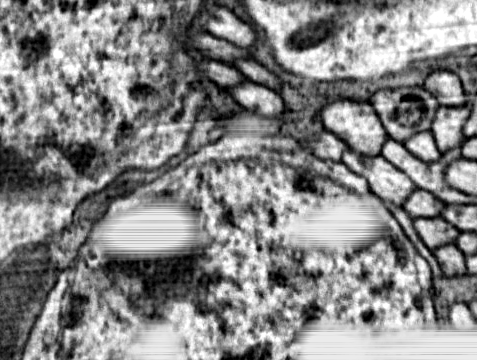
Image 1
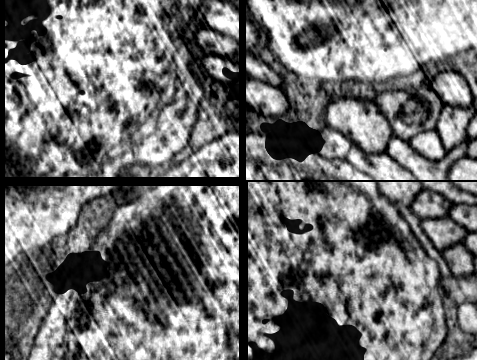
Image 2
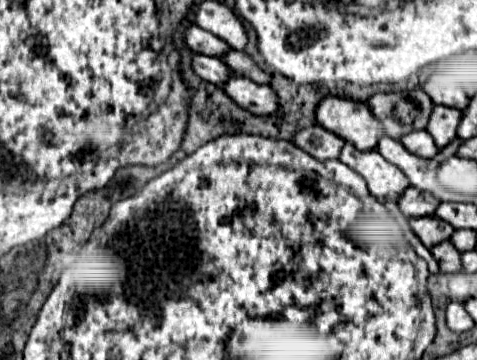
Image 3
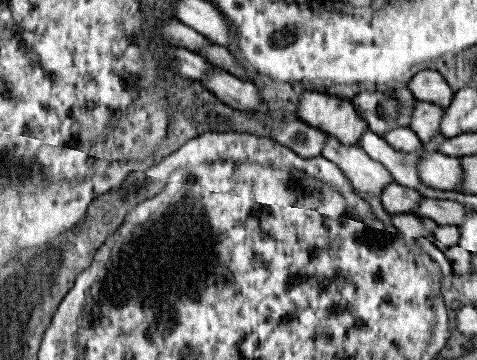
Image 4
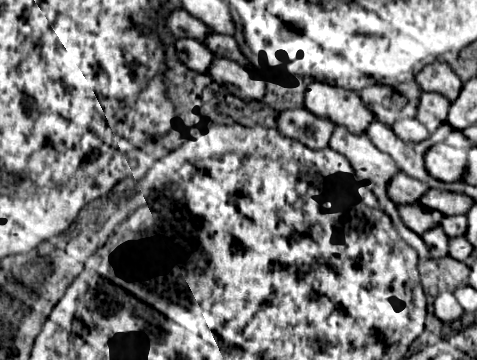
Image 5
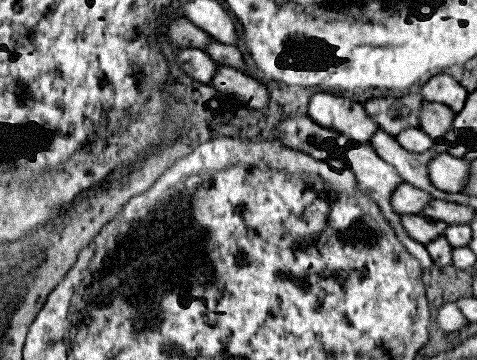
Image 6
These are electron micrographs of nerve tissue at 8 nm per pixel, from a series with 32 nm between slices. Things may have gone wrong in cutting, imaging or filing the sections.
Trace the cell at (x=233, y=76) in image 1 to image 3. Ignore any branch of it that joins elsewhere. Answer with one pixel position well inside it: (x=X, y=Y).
(x=213, y=70)

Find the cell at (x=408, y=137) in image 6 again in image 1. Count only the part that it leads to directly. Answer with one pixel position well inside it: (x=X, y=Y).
(x=422, y=146)

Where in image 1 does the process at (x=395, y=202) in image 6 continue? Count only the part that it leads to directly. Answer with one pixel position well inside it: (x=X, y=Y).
(x=423, y=205)

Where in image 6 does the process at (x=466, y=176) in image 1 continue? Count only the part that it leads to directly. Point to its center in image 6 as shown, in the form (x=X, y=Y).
(x=446, y=173)

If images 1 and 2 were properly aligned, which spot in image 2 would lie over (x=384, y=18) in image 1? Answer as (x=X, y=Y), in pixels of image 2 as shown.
(x=391, y=17)

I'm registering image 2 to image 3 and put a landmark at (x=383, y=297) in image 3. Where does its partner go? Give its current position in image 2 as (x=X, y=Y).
(x=392, y=298)

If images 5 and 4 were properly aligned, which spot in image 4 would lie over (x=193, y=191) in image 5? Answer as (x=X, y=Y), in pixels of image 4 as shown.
(x=214, y=205)

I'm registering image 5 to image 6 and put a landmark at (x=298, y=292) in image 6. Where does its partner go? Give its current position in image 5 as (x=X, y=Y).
(x=292, y=281)

